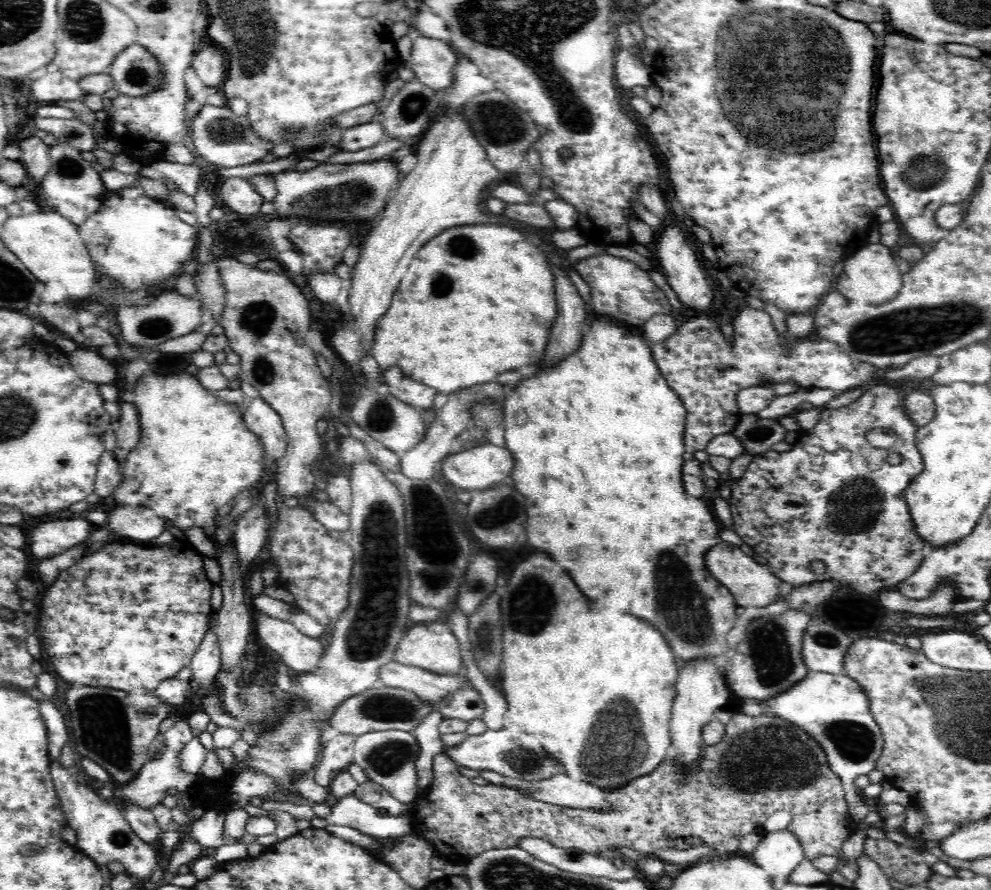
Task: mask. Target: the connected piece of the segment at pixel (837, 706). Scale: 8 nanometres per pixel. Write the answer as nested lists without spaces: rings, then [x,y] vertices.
[[[810,671],[790,691],[770,700],[762,700],[762,714],[796,723],[796,726],[804,729],[818,742],[826,753],[828,765],[842,781],[853,824],[864,823],[870,810],[860,799],[853,782],[860,774],[868,774],[876,769],[876,760],[882,754],[884,737],[870,711],[868,694],[860,687],[860,683],[844,674]]]

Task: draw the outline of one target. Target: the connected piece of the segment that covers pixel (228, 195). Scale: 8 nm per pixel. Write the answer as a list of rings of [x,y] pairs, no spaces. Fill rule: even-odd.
[[[230,177],[220,181],[215,195],[219,204],[229,206],[242,214],[254,214],[260,211],[265,201],[245,178]]]

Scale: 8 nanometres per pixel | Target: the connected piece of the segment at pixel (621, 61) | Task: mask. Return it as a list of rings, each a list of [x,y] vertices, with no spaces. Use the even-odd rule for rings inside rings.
[[[623,47],[616,52],[614,68],[616,82],[624,90],[634,88],[634,86],[648,87],[653,84],[650,68],[638,56]]]

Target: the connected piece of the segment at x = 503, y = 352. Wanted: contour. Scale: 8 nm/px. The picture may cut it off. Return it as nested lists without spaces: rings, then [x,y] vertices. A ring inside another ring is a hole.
[[[468,224],[468,226],[458,226],[450,228],[433,236],[415,254],[415,258],[409,264],[406,276],[402,278],[398,290],[392,297],[392,304],[388,307],[388,314],[384,313],[375,324],[375,335],[373,336],[374,350],[373,357],[376,362],[384,368],[398,366],[404,368],[404,376],[410,376],[412,380],[420,380],[429,387],[435,388],[442,393],[451,393],[462,390],[482,382],[492,382],[498,374],[506,370],[514,370],[520,366],[536,364],[544,356],[544,346],[548,342],[548,332],[552,322],[556,320],[556,292],[554,292],[554,274],[548,266],[548,260],[544,252],[530,244],[520,230],[510,228],[510,226],[496,226],[496,224]]]

